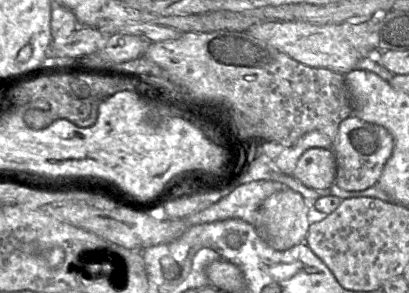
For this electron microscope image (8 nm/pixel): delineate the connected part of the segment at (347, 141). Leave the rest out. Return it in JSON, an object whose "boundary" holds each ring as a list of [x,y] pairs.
{"boundary":[[[355,115],[344,119],[332,143],[337,167],[335,184],[346,191],[363,191],[376,185],[393,148],[393,137],[383,126],[366,122]]]}

